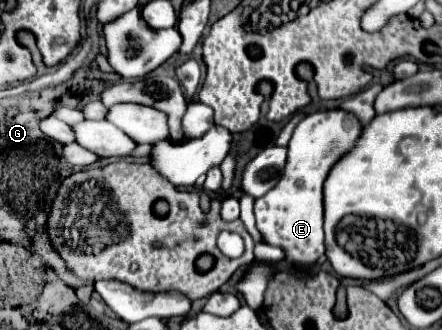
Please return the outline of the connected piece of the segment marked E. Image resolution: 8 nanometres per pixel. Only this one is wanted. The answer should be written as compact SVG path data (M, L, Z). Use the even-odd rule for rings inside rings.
M326 110L308 114L294 130L288 142L288 160L278 184L256 198L256 228L262 240L284 250L284 260L294 268L310 268L324 254L322 232L322 184L334 162L352 148L360 136L360 122L344 110Z

